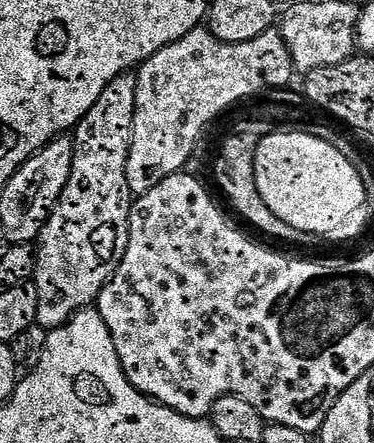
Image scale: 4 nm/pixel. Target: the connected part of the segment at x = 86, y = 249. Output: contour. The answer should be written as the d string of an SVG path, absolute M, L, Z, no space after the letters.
M131 71L113 79L113 83L109 83L109 87L101 91L101 99L93 103L93 107L73 130L75 154L69 183L65 183L61 199L37 238L37 267L33 284L37 287L37 325L43 331L59 329L74 313L94 306L98 302L99 292L107 286L125 255L133 204L133 194L127 182L127 160L131 154L138 82L138 76Z

